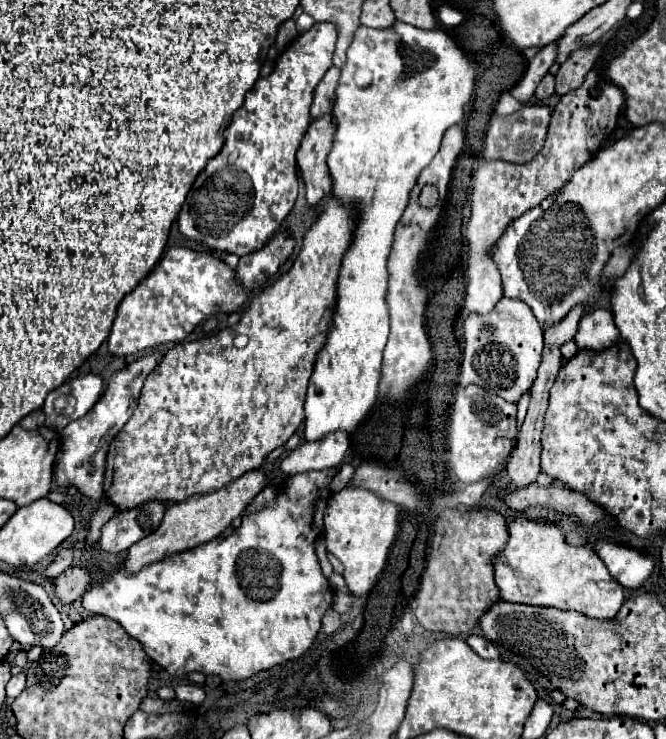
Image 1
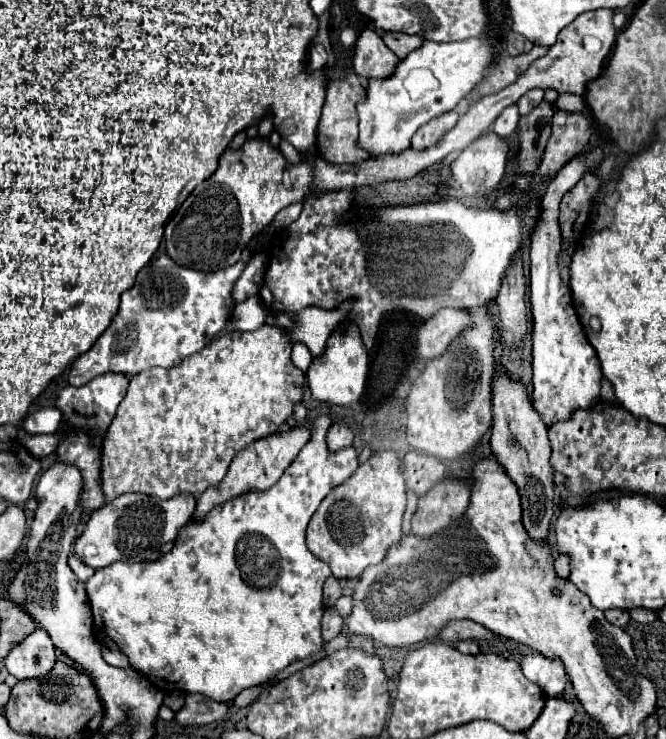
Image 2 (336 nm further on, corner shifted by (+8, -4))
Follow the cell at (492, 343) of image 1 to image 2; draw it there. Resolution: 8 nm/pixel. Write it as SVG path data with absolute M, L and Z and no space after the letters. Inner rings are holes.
M508 374L496 376L492 382L492 402L494 402L494 424L490 436L490 450L498 462L506 468L508 476L520 490L522 496L522 524L532 540L546 540L550 530L550 520L554 516L554 468L550 464L550 442L548 428L538 418L532 402L526 396L524 384L512 380Z

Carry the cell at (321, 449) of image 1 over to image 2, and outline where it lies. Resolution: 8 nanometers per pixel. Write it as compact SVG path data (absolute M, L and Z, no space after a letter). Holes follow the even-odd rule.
M336 422L330 426L328 430L328 448L330 450L342 450L346 446L352 446L354 442L354 432L350 426L346 426L344 422Z

